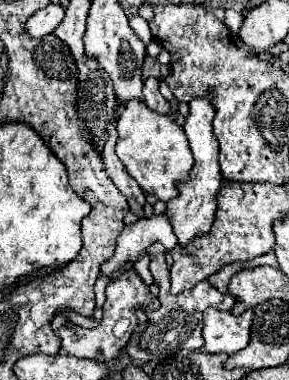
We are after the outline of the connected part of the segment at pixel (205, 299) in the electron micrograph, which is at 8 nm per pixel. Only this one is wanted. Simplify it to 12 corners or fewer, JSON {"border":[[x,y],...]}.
{"border":[[206,280],[176,296],[158,282],[160,308],[134,328],[128,356],[162,360],[204,346],[202,312],[234,296]]}

